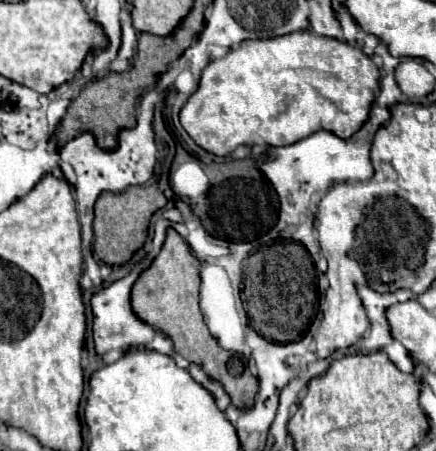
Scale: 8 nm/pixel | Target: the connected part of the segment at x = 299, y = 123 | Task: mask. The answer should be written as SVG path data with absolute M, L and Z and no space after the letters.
M291 32L267 40L245 40L227 56L209 62L201 74L197 92L187 100L179 116L181 126L201 148L217 156L227 156L243 144L287 146L317 130L329 130L339 138L349 138L369 118L377 88L379 68L359 48L311 32Z

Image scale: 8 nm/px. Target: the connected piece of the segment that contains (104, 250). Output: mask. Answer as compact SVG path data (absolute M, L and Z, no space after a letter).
M129 186L129 190L121 194L105 192L95 204L95 220L93 220L93 254L103 264L115 266L125 264L131 260L131 256L145 244L147 240L147 224L149 218L167 204L165 196L157 190L157 186Z

